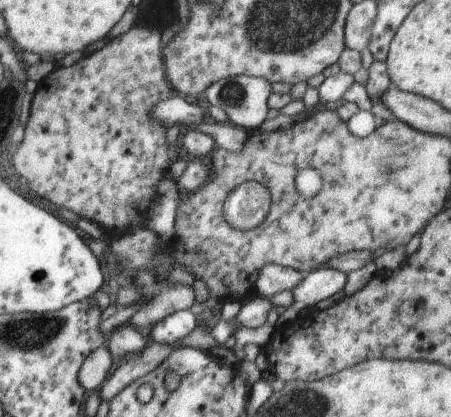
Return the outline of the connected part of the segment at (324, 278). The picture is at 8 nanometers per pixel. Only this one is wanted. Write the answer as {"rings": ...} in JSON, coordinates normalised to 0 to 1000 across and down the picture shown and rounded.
{"rings":[[[712,643],[678,657],[672,679],[645,698],[652,724],[616,760],[610,789],[621,796],[636,777],[659,763],[672,741],[698,739],[707,722],[761,698],[765,679],[769,679],[769,659],[769,655],[738,643]]]}

